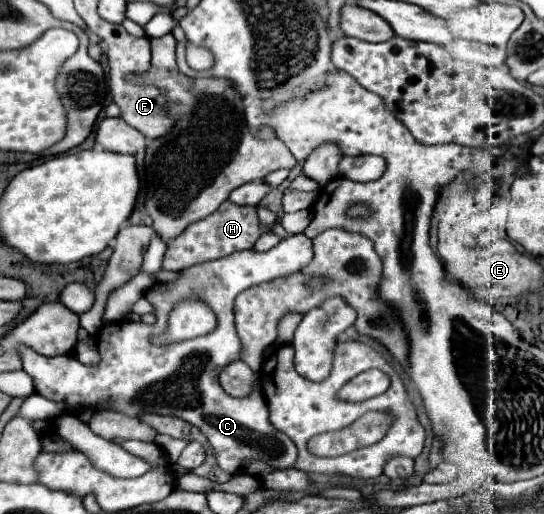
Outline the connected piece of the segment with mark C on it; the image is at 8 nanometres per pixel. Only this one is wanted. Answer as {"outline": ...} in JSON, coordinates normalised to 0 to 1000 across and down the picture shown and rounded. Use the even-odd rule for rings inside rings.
{"outline":[[[540,455],[482,494],[467,486],[449,486],[393,510],[353,518],[346,525],[335,525],[335,541],[320,545],[316,553],[279,560],[268,572],[268,580],[287,595],[283,634],[261,626],[202,630],[206,665],[199,658],[199,634],[188,638],[188,658],[180,661],[180,685],[188,693],[188,704],[180,712],[154,712],[132,689],[85,696],[40,673],[37,689],[44,720],[63,735],[63,759],[70,767],[92,778],[140,790],[143,798],[173,794],[188,778],[206,774],[210,798],[228,802],[235,809],[287,802],[338,813],[342,821],[364,829],[379,844],[386,868],[397,875],[401,903],[419,922],[441,918],[445,903],[460,891],[482,895],[504,911],[537,911],[544,903],[548,875],[526,844],[500,829],[482,759],[467,751],[456,774],[426,774],[404,755],[401,720],[408,720],[423,704],[441,700],[445,689],[445,669],[430,638],[430,580],[445,564],[463,560],[478,549],[496,549],[511,537],[529,537],[540,525],[559,521],[570,506],[574,467],[559,455]],[[346,580],[364,580],[390,595],[397,611],[397,638],[386,650],[360,654],[338,665],[283,673],[276,658],[305,646],[313,603]],[[213,665],[217,689],[206,689],[206,673]]]}

